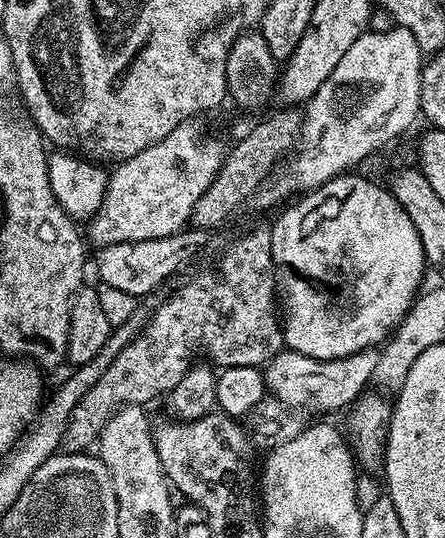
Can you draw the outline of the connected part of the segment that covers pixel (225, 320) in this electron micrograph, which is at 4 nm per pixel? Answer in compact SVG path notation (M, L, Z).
M259 227L248 235L243 235L223 256L212 271L199 271L188 283L183 283L155 312L151 320L131 343L125 345L113 360L113 365L102 374L101 381L93 385L69 417L68 429L62 446L68 452L82 452L96 442L99 431L107 424L109 416L121 407L147 405L150 399L170 393L181 381L181 377L193 365L194 355L208 355L216 368L233 365L259 367L266 364L284 350L281 315L277 310L277 288L275 286L275 266L271 256L271 227Z

